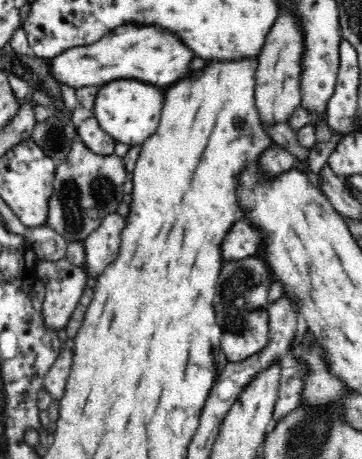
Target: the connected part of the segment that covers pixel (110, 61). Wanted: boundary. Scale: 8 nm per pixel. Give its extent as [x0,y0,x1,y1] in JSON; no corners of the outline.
[50,25,192,91]

